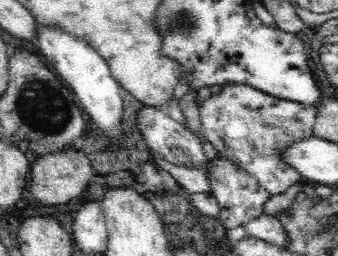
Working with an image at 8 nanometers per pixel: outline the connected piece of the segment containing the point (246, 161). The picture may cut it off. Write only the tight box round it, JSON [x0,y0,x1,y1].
[200,83,319,196]

